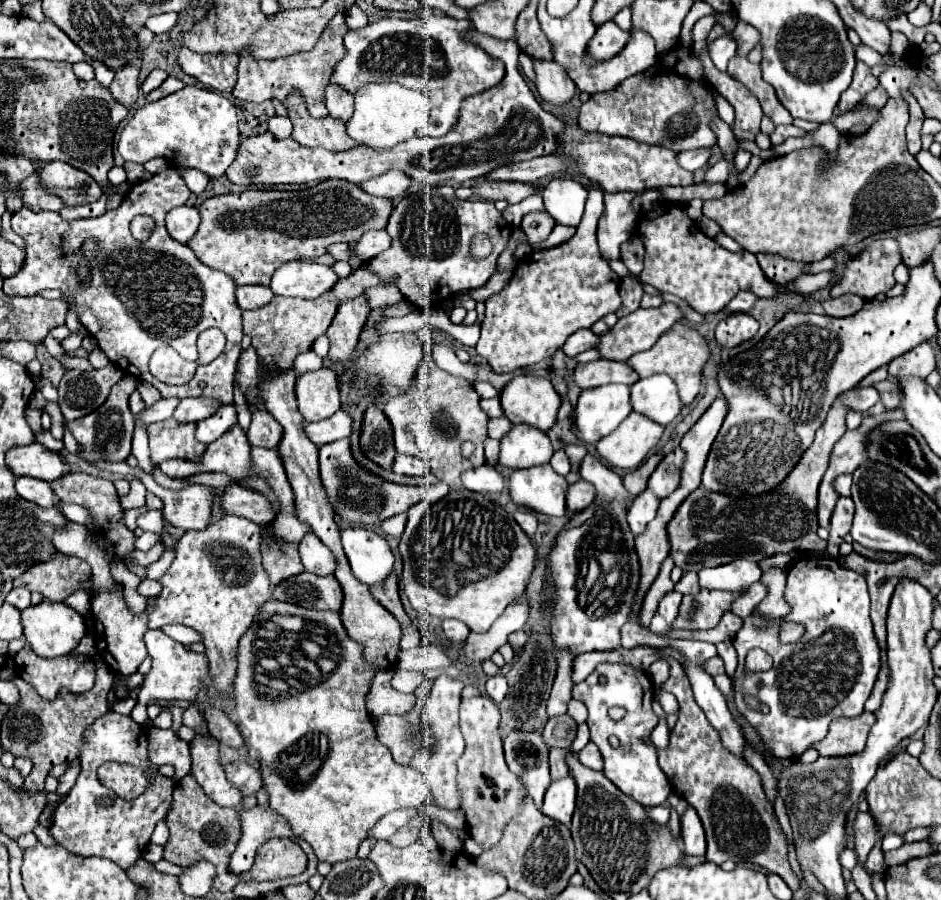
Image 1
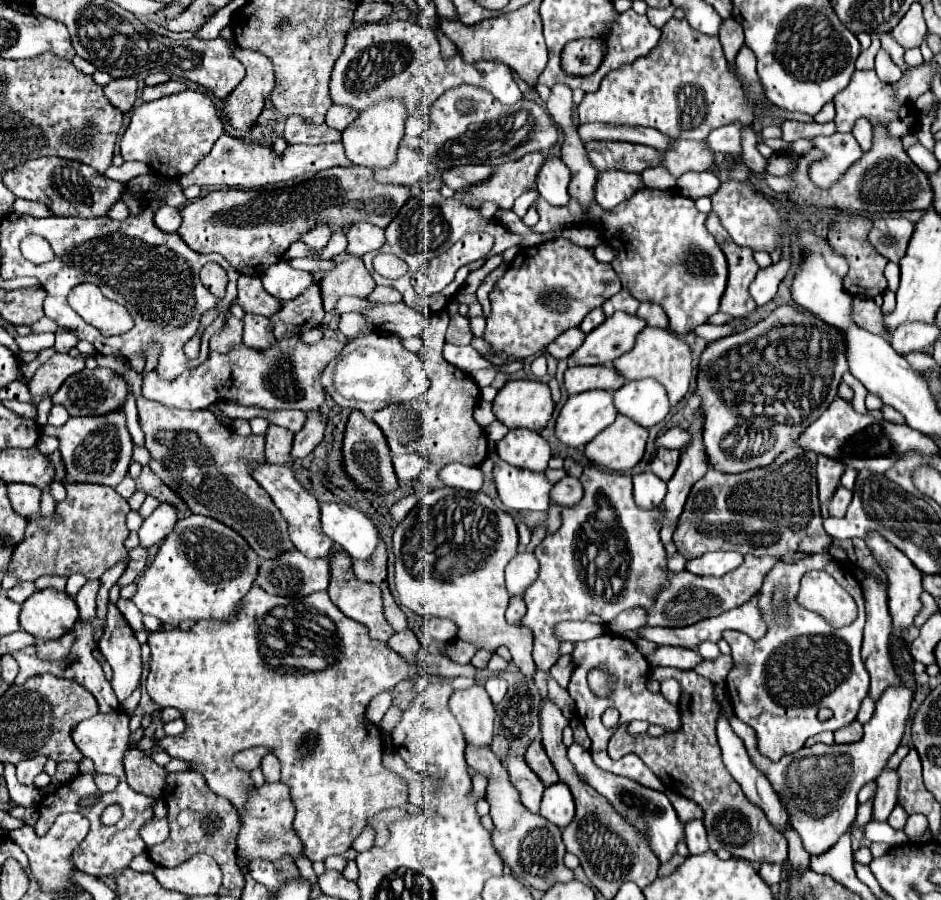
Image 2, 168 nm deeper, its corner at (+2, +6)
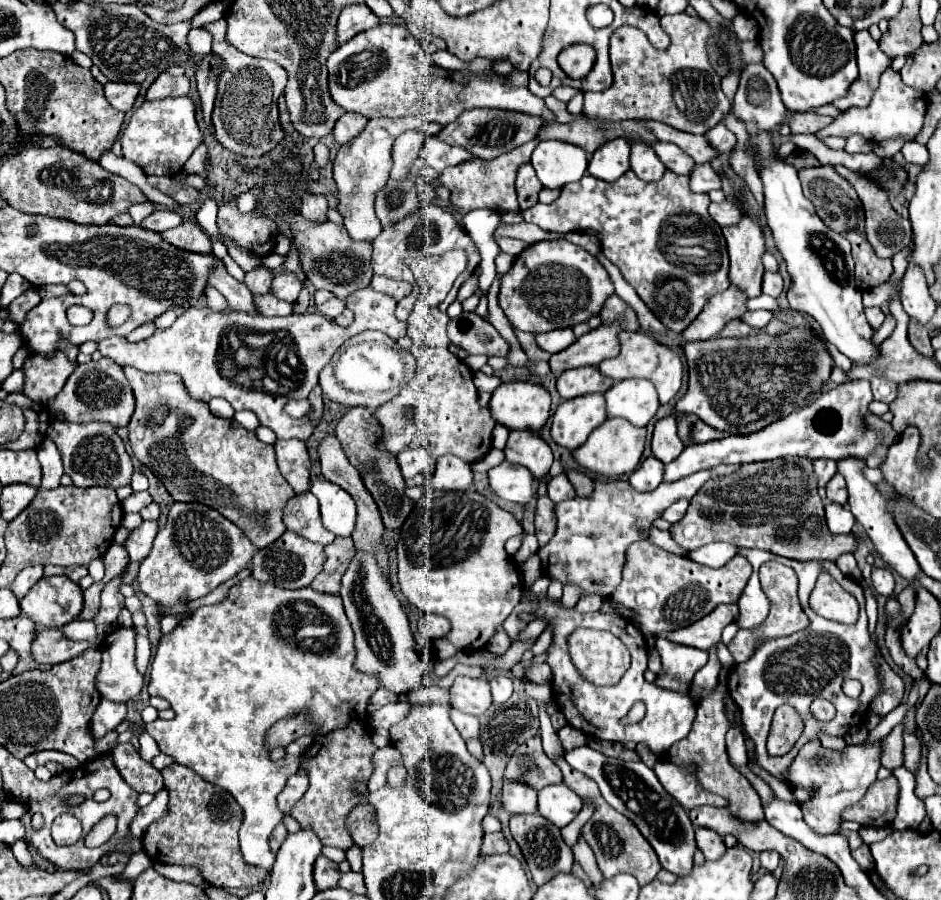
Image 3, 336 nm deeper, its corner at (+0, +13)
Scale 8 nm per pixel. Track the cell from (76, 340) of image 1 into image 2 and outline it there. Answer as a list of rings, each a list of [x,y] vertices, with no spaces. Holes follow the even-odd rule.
[[[27,334],[27,336],[15,336],[17,346],[23,352],[39,352],[43,348],[51,348],[55,344],[55,334]]]

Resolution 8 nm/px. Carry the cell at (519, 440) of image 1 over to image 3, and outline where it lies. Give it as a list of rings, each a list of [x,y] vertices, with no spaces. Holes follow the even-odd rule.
[[[511,431],[505,445],[505,459],[527,467],[535,479],[543,477],[553,463],[551,447],[531,431]]]

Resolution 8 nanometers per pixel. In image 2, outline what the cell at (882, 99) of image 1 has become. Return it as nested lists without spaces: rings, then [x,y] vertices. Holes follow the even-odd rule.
[[[855,70],[849,86],[845,90],[841,90],[833,102],[837,108],[837,116],[835,116],[837,132],[851,132],[859,118],[867,118],[873,126],[883,126],[889,132],[889,136],[901,138],[901,136],[915,132],[915,128],[919,124],[919,112],[913,106],[909,112],[909,108],[905,104],[899,104],[895,100],[893,86],[881,82],[877,78],[875,70]]]

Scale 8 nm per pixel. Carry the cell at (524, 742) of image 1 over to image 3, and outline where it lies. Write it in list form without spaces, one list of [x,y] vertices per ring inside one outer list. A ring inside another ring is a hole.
[[[503,783],[503,807],[507,813],[537,813],[537,791],[525,783]]]

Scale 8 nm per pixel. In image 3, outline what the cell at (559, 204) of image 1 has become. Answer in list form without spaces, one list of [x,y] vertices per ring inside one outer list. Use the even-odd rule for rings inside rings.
[[[541,141],[531,157],[539,181],[547,189],[561,189],[577,181],[587,171],[587,153],[565,141]]]

